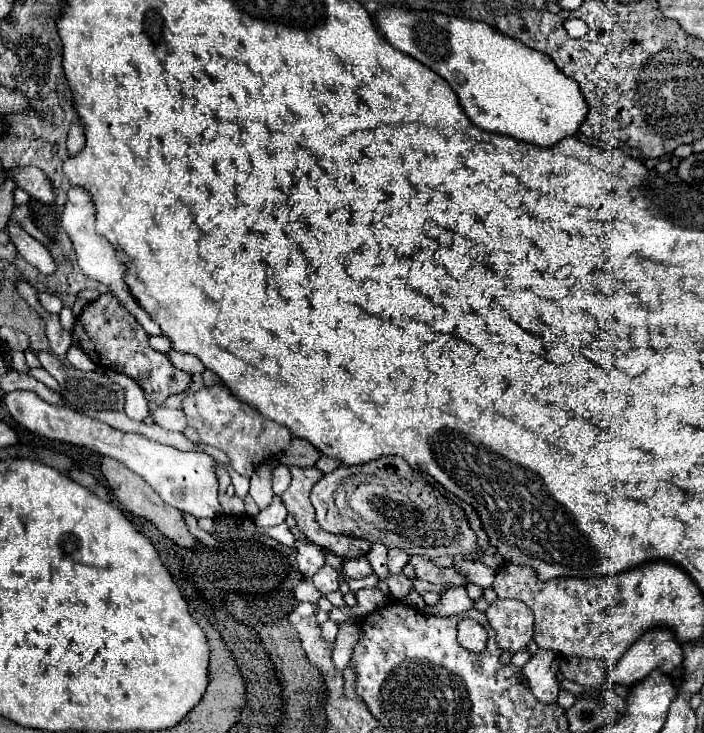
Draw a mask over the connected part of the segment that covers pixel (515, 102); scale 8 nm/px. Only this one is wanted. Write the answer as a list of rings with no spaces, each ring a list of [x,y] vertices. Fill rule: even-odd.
[[[386,8],[386,12],[378,16],[378,26],[394,48],[406,52],[408,56],[440,74],[458,94],[458,102],[464,108],[466,116],[486,132],[514,136],[516,140],[524,140],[526,144],[550,148],[562,138],[574,136],[588,114],[588,106],[578,84],[566,74],[558,72],[550,56],[542,56],[542,52],[534,52],[532,48],[526,48],[516,40],[498,36],[498,32],[494,32],[494,28],[490,28],[488,24],[458,20],[436,12],[404,12],[402,8]]]

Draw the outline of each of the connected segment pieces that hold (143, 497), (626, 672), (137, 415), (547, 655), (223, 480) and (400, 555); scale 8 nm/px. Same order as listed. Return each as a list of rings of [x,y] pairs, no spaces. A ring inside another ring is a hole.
[[[102,458],[102,472],[104,472],[104,476],[106,476],[106,480],[108,480],[110,488],[112,488],[112,494],[120,500],[120,504],[122,504],[128,512],[132,512],[134,516],[142,516],[142,518],[150,520],[164,536],[168,536],[170,540],[178,542],[180,546],[184,546],[184,548],[196,548],[196,538],[188,532],[182,514],[180,514],[176,508],[172,508],[170,504],[166,504],[166,502],[146,484],[146,480],[142,480],[138,474],[130,472],[122,462],[112,460],[112,458]]]
[[[668,628],[650,630],[608,672],[608,682],[618,686],[634,686],[644,680],[652,670],[670,674],[682,664],[682,646]]]
[[[110,370],[106,374],[110,374],[116,380],[116,384],[122,384],[122,388],[126,390],[126,414],[132,420],[144,420],[144,418],[148,418],[148,402],[144,398],[142,388],[132,378],[128,378],[128,376],[120,374],[120,372]]]
[[[538,650],[536,656],[522,668],[524,676],[530,680],[530,690],[542,704],[554,704],[558,698],[560,684],[556,680],[558,656],[548,650]]]
[[[216,462],[216,478],[218,478],[218,486],[220,486],[220,492],[226,492],[228,484],[230,484],[230,476],[228,476],[228,470],[222,462]]]
[[[390,548],[387,554],[387,566],[392,574],[400,574],[404,564],[408,562],[410,554],[406,550],[400,550],[400,548]]]

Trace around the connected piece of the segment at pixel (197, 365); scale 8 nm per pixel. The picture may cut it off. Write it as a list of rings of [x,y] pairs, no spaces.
[[[176,350],[168,352],[168,360],[170,360],[170,364],[174,364],[176,368],[180,368],[180,370],[184,370],[188,374],[202,374],[202,370],[204,370],[204,364],[196,356],[180,354]]]

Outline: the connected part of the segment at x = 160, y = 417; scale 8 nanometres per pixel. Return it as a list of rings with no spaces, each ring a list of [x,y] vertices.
[[[150,406],[150,418],[154,420],[154,424],[166,428],[166,430],[178,430],[182,432],[186,428],[186,420],[182,416],[182,410],[174,410],[174,408],[154,408]]]

